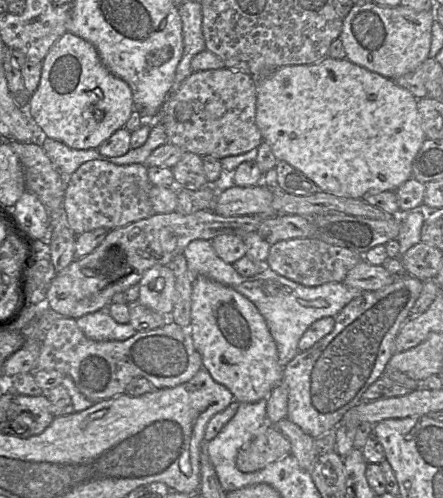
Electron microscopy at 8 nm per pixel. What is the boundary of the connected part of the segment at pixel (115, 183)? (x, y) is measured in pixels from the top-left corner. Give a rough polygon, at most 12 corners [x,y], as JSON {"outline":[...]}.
{"outline":[[83,163],[63,220],[75,235],[155,215],[145,164]]}

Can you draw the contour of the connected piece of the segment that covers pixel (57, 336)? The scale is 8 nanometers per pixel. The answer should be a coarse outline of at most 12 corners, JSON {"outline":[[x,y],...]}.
{"outline":[[55,317],[38,370],[69,376],[94,403],[137,377],[154,389],[201,368],[172,320],[124,341],[95,341]]}

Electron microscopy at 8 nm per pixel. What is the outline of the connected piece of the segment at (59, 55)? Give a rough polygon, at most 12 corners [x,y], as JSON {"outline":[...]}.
{"outline":[[68,31],[26,109],[42,137],[97,149],[130,86]]}

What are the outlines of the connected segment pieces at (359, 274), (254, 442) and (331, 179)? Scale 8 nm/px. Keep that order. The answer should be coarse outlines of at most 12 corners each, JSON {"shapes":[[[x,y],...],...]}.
{"shapes":[[[363,259],[343,283],[377,291],[394,281],[382,265]],[[270,426],[242,446],[236,466],[255,472],[290,454]],[[327,56],[256,81],[277,161],[362,199],[412,178],[418,99]]]}

